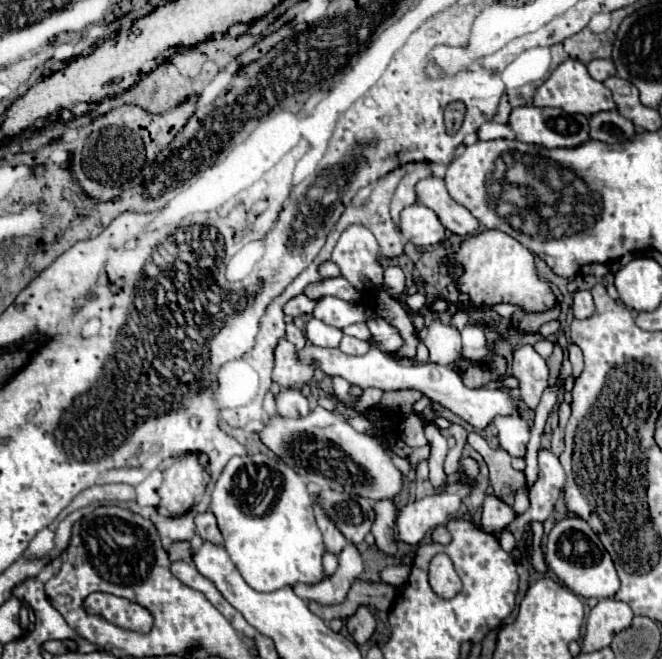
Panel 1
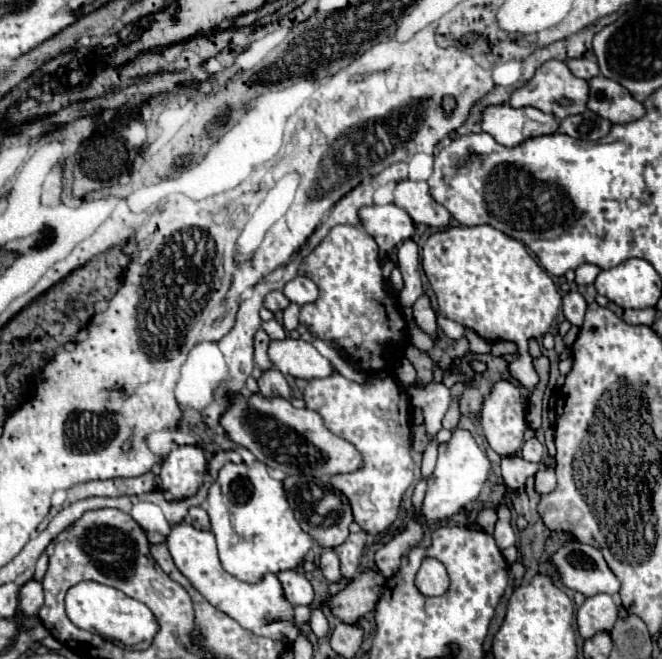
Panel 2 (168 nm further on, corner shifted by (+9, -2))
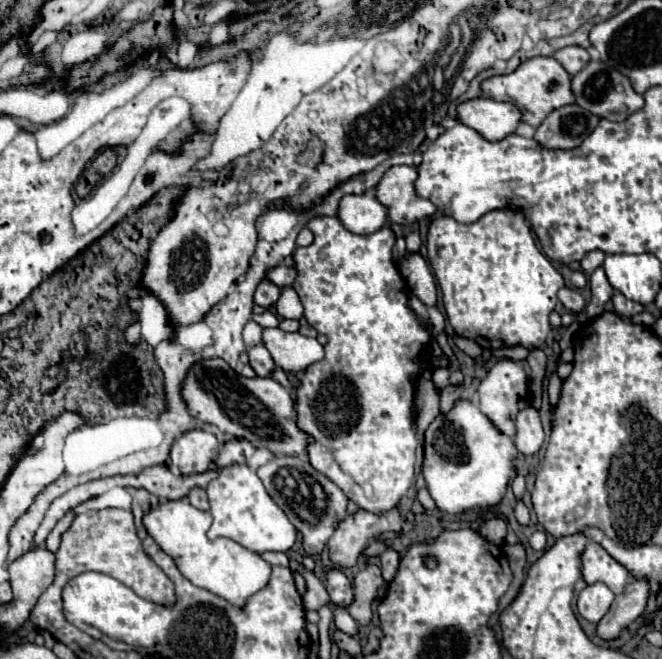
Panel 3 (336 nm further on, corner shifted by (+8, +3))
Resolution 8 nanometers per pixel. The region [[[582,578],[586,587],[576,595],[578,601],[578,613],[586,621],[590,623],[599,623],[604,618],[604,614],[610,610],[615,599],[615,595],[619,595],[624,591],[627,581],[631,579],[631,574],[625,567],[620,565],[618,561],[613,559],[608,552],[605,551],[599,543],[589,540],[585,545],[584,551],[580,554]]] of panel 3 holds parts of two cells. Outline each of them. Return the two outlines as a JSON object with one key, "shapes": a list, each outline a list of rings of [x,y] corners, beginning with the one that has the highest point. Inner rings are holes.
{"shapes":[[[[589,540],[580,554],[581,572],[585,583],[604,583],[612,593],[624,591],[631,574],[618,561],[613,559],[599,543]]],[[[598,582],[587,584],[576,597],[580,616],[590,623],[598,624],[610,610],[615,594],[604,583]]]]}

